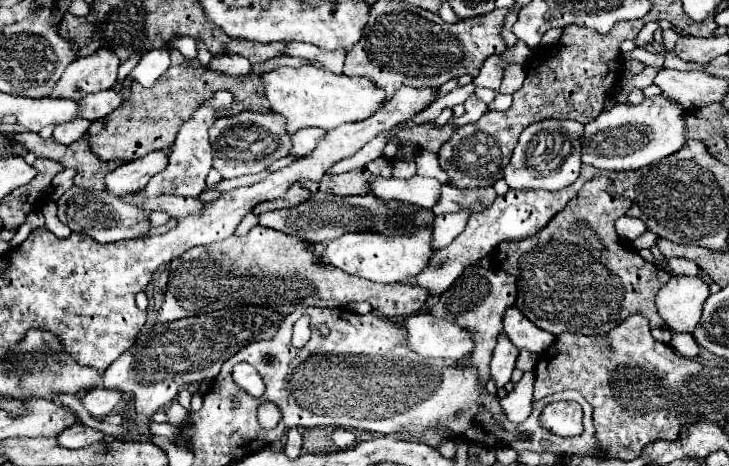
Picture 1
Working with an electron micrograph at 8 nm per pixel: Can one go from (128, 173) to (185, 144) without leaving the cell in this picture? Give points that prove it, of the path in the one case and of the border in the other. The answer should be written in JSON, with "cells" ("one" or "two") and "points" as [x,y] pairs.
{"cells":"two","points":[[134,195],[145,189],[150,179],[156,173],[161,173],[166,169],[169,163],[168,151]]}

